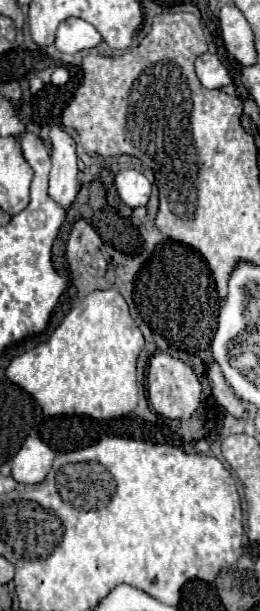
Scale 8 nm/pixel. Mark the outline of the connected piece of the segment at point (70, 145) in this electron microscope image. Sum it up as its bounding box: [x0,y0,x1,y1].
[48,124,80,210]

